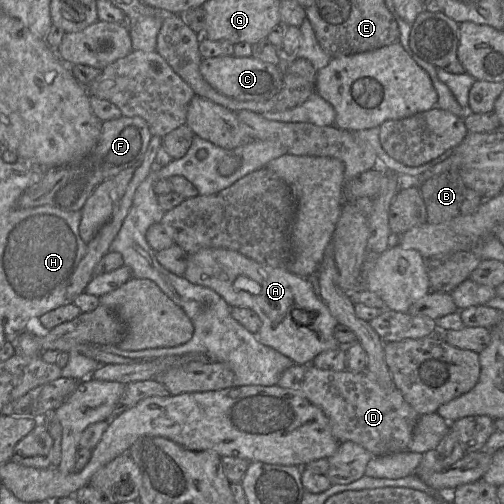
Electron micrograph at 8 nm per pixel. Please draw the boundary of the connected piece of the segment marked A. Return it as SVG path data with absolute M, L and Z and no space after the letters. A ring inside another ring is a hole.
M204 248L188 255L184 277L193 284L214 290L230 307L249 308L256 312L261 320L256 334L259 341L295 364L311 364L319 353L343 347L334 337L338 322L315 293L309 278L297 276L285 267L264 265L234 250ZM294 310L312 314L312 321L308 325L297 324L292 316Z

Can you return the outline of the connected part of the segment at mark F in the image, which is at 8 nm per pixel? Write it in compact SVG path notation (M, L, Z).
M138 116L104 121L99 139L89 154L74 164L49 167L40 180L25 189L18 199L20 208L48 205L66 212L81 211L94 189L133 166L145 154L152 134L147 122Z

